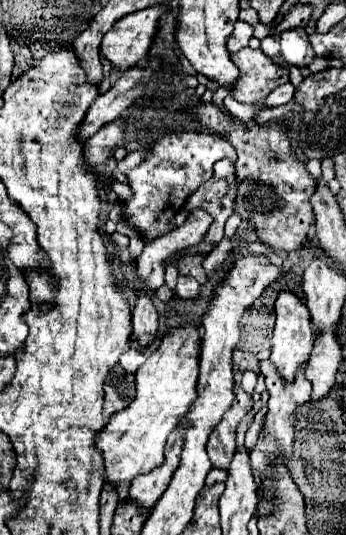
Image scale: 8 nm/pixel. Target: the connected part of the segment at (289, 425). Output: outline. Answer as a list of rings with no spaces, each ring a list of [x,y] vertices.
[[[262,360],[262,362],[260,362],[260,372],[262,372],[264,378],[266,378],[266,388],[268,388],[270,400],[268,400],[266,424],[264,424],[264,428],[262,428],[262,432],[260,432],[258,444],[256,444],[254,450],[250,452],[250,460],[252,460],[252,470],[256,470],[256,472],[260,474],[260,478],[270,478],[270,476],[272,476],[272,472],[270,472],[270,462],[272,462],[276,456],[282,456],[282,458],[292,456],[296,408],[298,408],[300,404],[304,404],[306,400],[310,400],[312,382],[308,382],[308,378],[306,378],[306,368],[300,370],[300,374],[296,374],[294,382],[284,382],[284,378],[280,378],[276,366],[274,366],[270,360]]]

